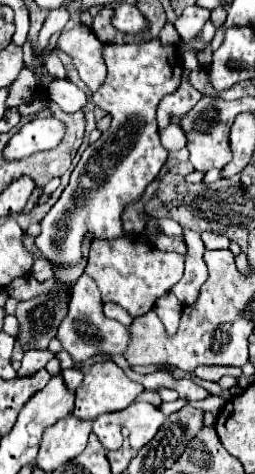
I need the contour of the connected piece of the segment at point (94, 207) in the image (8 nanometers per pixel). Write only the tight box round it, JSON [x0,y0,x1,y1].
[35,39,181,267]

